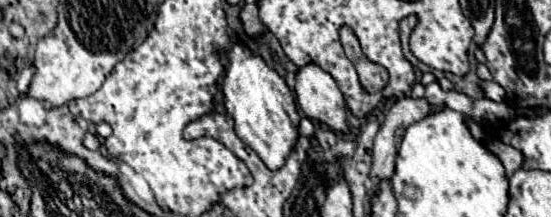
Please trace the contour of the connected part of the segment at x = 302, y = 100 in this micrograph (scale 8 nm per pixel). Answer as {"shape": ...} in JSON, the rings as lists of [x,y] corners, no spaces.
{"shape":[[[308,64],[296,74],[296,98],[298,106],[308,118],[316,118],[328,124],[334,132],[350,134],[348,110],[330,74],[320,66]]]}

